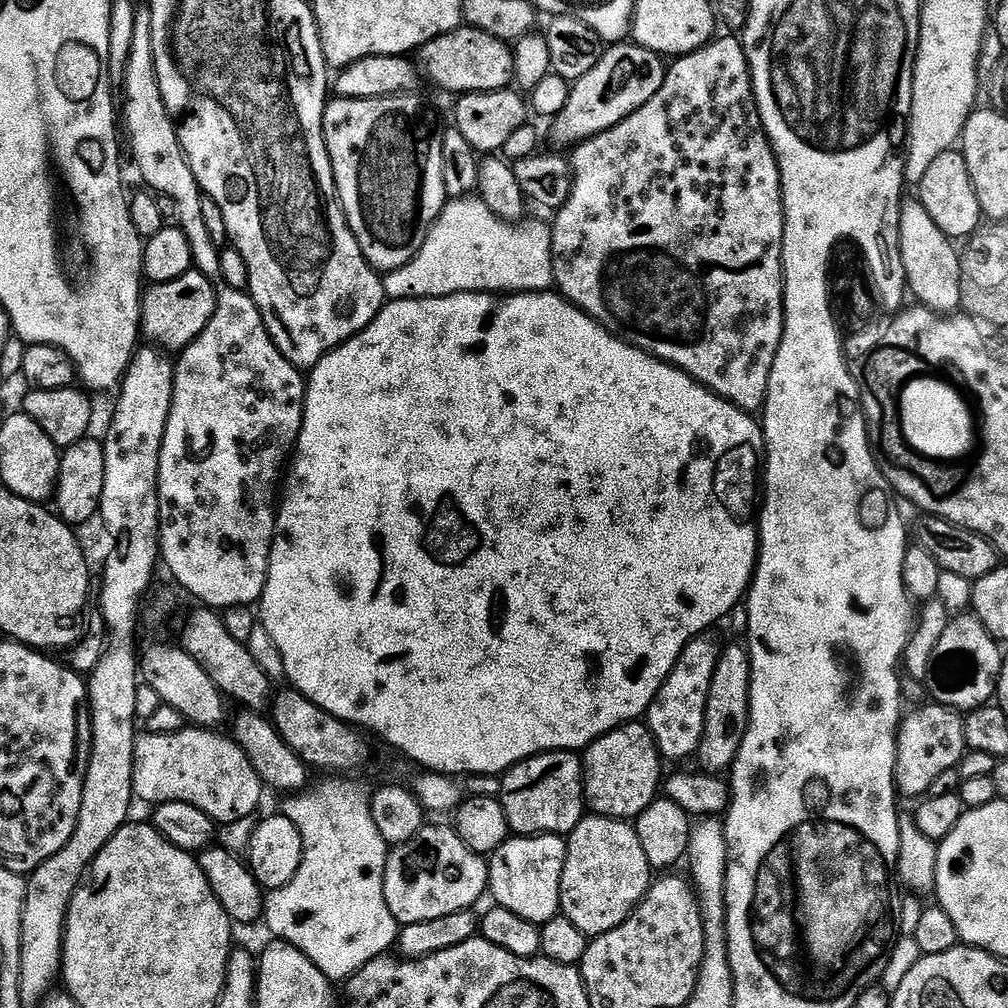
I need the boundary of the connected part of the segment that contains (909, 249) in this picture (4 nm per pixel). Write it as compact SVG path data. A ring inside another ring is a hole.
M918 200L905 201L901 205L899 220L899 244L909 293L919 299L923 307L941 315L951 315L960 308L961 264L953 241L934 225L933 219Z

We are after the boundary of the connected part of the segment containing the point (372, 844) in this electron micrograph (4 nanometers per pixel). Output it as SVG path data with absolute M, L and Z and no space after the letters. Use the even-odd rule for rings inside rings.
M324 784L317 792L297 795L297 800L288 798L282 808L283 815L290 818L290 822L294 822L294 826L298 826L298 830L302 834L302 842L304 843L304 857L300 863L298 874L294 874L292 881L286 886L269 891L264 902L263 919L268 920L268 928L273 933L273 937L285 940L287 944L292 944L302 954L306 954L306 958L310 958L310 962L314 962L314 966L318 966L318 970L322 970L322 974L327 976L333 982L347 981L348 977L353 976L359 968L366 966L372 960L381 959L385 955L384 952L388 947L395 945L398 940L398 921L394 918L394 914L390 914L390 906L386 906L386 894L384 893L384 867L388 861L390 845L382 838L382 834L378 834L378 826L374 826L374 818L372 817L372 809L367 803L356 804L356 800L352 797L352 792L348 788L343 788L340 784Z

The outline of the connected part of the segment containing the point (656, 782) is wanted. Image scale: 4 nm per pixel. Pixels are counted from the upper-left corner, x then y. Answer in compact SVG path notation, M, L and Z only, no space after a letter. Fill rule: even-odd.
M644 722L621 724L619 728L600 736L594 743L588 745L583 753L582 763L584 766L584 799L587 807L598 816L613 816L615 820L635 818L642 810L652 805L662 786L660 749L656 747L656 739L653 738L651 730Z

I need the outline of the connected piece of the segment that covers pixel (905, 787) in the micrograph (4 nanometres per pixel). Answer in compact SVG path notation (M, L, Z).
M935 702L920 707L924 706L909 716L907 713L901 719L900 731L896 734L896 787L901 797L923 797L930 782L934 782L938 774L946 774L946 770L956 768L968 748L961 713Z

